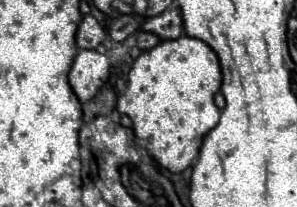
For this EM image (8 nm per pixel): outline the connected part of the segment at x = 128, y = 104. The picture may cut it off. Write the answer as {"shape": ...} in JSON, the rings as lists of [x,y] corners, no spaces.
{"shape":[[[182,35],[178,39],[162,41],[144,51],[127,77],[126,91],[117,101],[117,110],[132,119],[134,135],[146,143],[146,151],[170,173],[182,173],[198,157],[202,137],[218,123],[220,109],[214,105],[214,93],[220,89],[220,65],[216,53],[200,39]]]}

